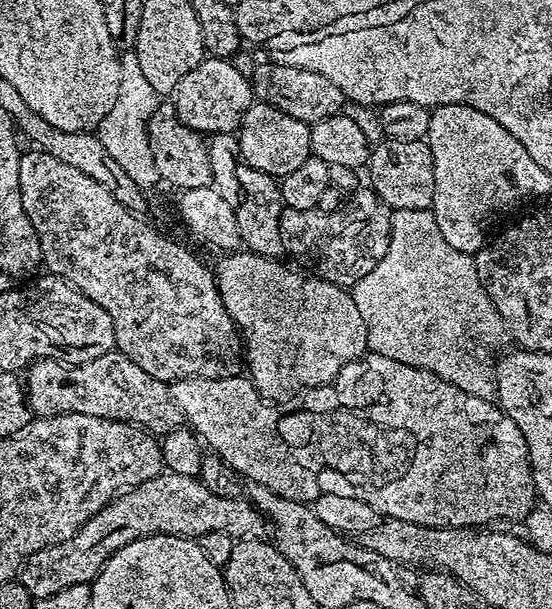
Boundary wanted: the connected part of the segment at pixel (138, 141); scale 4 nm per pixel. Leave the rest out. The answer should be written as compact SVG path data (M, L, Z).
M134 50L124 51L119 55L121 65L121 89L117 93L117 101L113 101L113 109L105 113L100 121L97 134L101 145L121 165L122 171L131 180L137 181L137 185L144 189L150 189L154 183L160 182L157 173L157 165L153 162L153 153L149 149L149 117L153 117L153 109L161 102L161 96L155 92L153 85L145 78L145 72L141 70L141 64L137 61Z

